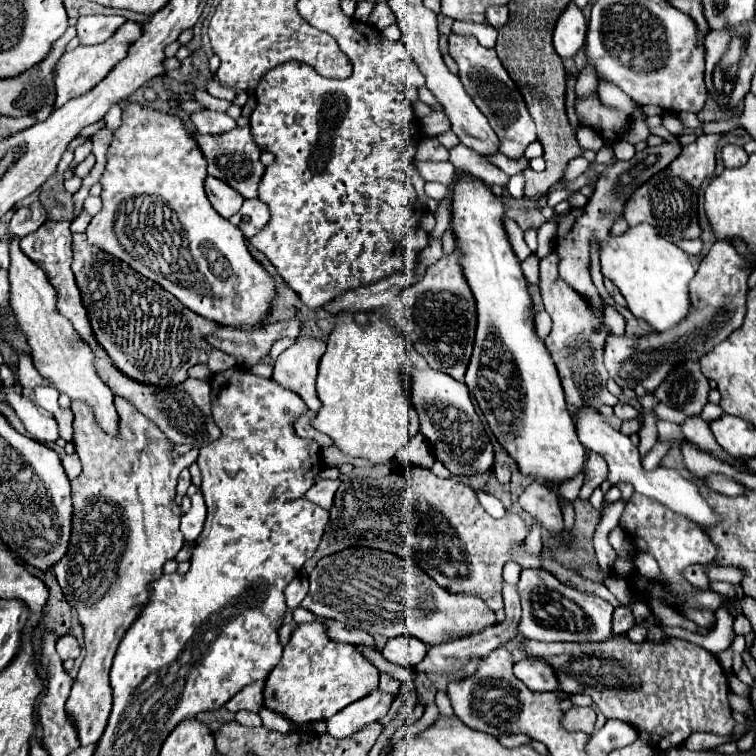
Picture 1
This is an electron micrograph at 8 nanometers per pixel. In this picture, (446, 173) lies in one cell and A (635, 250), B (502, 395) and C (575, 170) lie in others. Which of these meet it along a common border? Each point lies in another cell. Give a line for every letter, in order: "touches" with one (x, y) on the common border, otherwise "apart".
A: apart
B: touches (454, 180)
C: apart

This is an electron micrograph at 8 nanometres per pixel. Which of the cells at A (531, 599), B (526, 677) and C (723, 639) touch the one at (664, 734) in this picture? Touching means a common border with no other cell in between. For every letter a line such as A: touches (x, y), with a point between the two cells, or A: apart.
A: touches (570, 641)
B: touches (548, 665)
C: touches (696, 644)

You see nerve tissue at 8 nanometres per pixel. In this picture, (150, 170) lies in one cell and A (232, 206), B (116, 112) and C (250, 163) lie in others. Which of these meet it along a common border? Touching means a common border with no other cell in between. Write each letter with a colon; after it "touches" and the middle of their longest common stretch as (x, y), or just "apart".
A: touches (210, 202)
B: touches (120, 118)
C: touches (202, 153)

